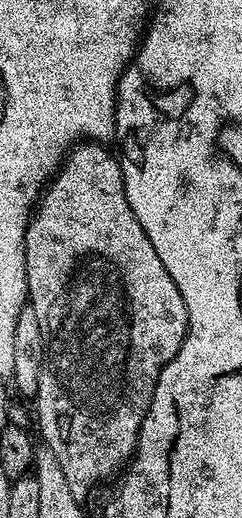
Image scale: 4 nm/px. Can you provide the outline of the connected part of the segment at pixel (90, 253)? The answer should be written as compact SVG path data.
M81 143L76 146L61 162L61 168L53 174L45 186L25 232L25 270L27 271L28 304L39 315L39 324L43 327L43 343L45 358L43 371L39 375L39 387L35 398L35 421L41 427L40 437L45 446L55 451L55 459L59 459L59 467L63 467L63 475L67 475L67 483L78 499L85 496L96 487L100 481L108 477L116 478L128 466L137 452L137 436L145 418L145 412L155 391L155 383L167 363L175 359L183 339L189 333L189 316L183 303L183 295L179 295L179 287L171 275L167 275L167 267L163 267L163 259L155 247L151 247L151 239L147 239L147 231L139 227L139 219L135 219L135 211L131 211L131 203L127 203L125 180L121 170L120 160L105 150L101 143Z

